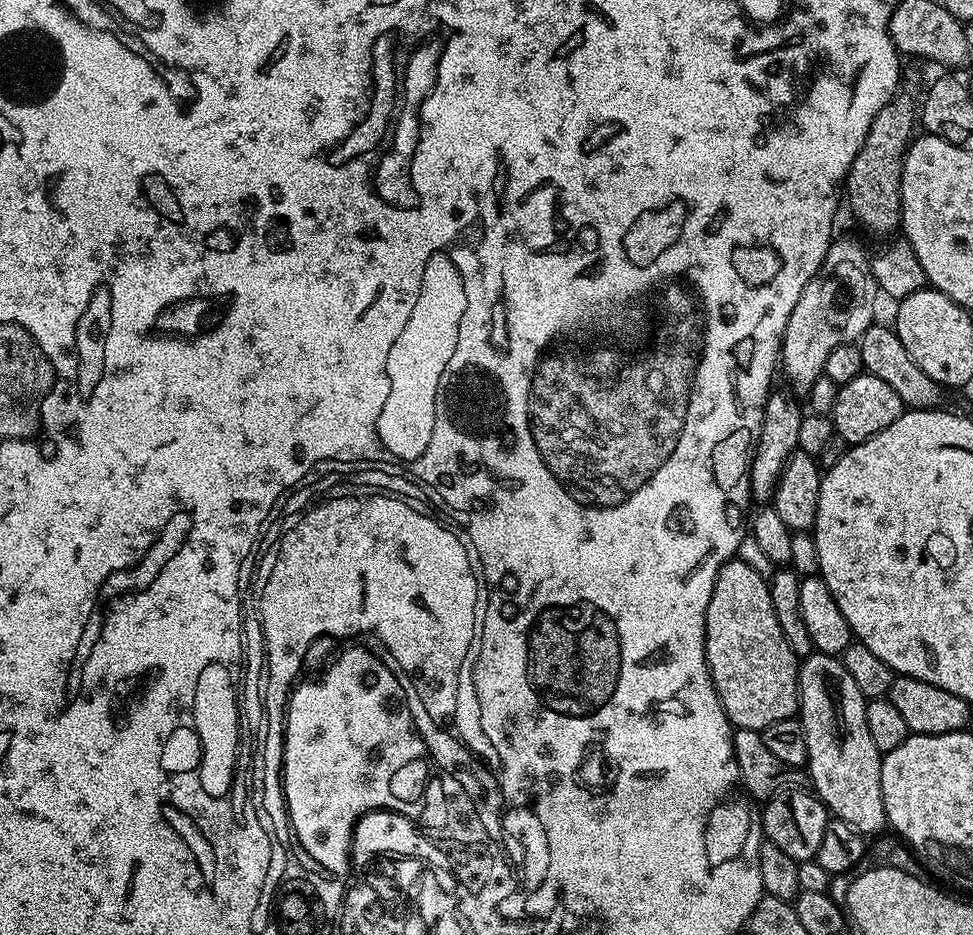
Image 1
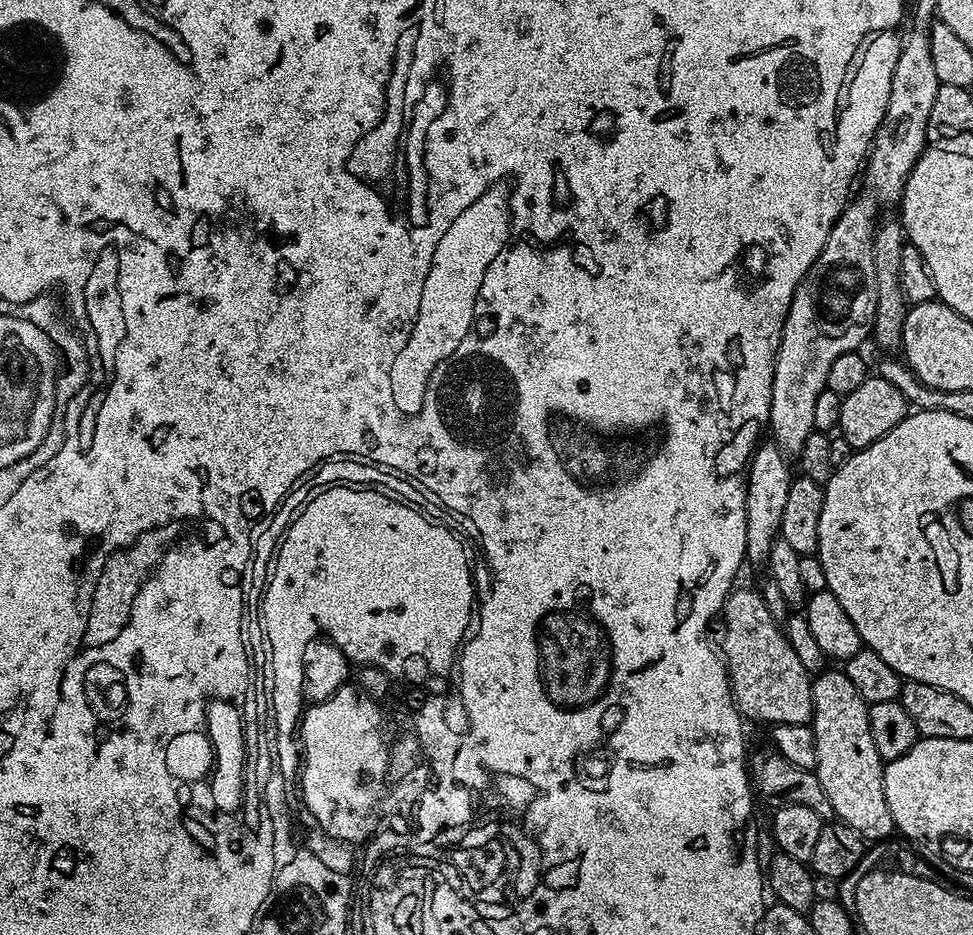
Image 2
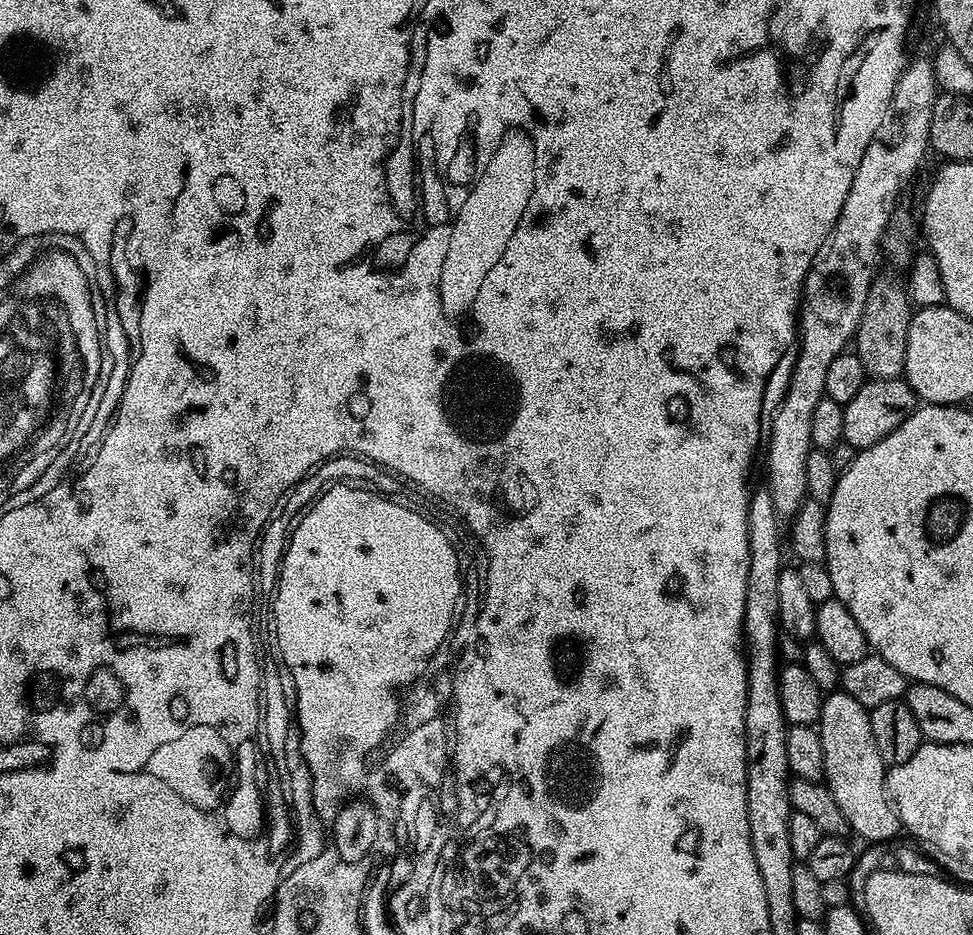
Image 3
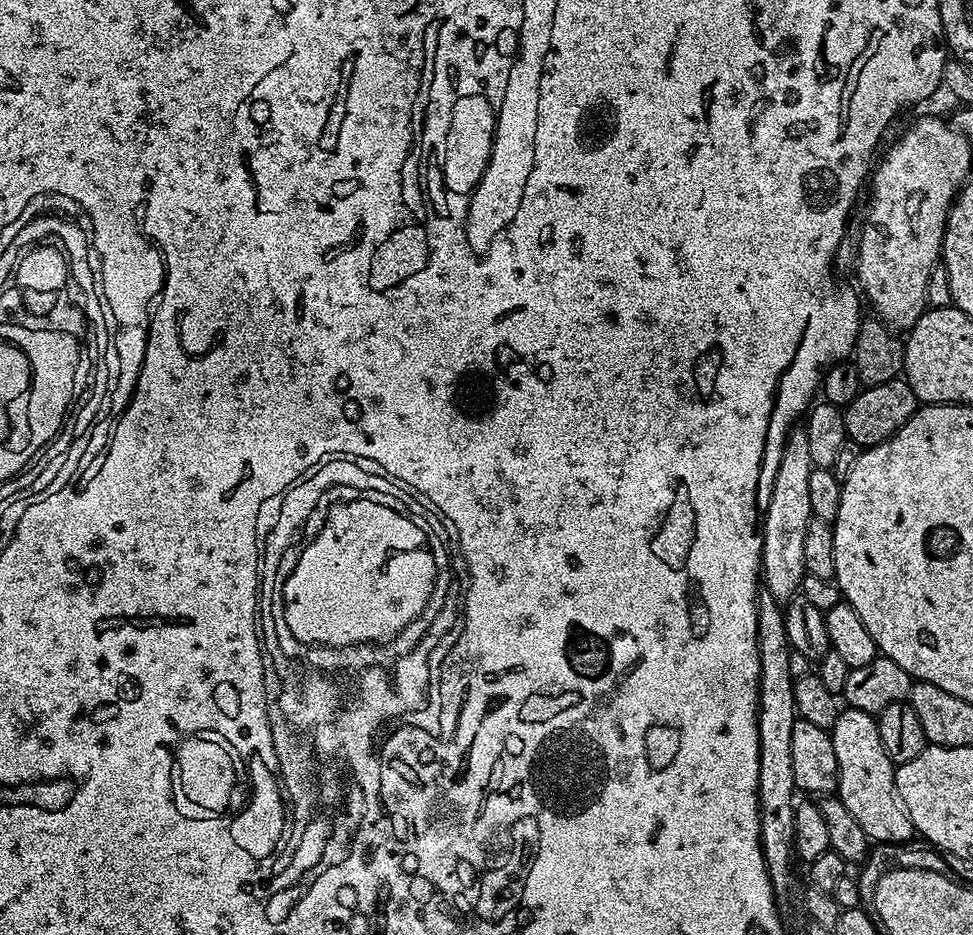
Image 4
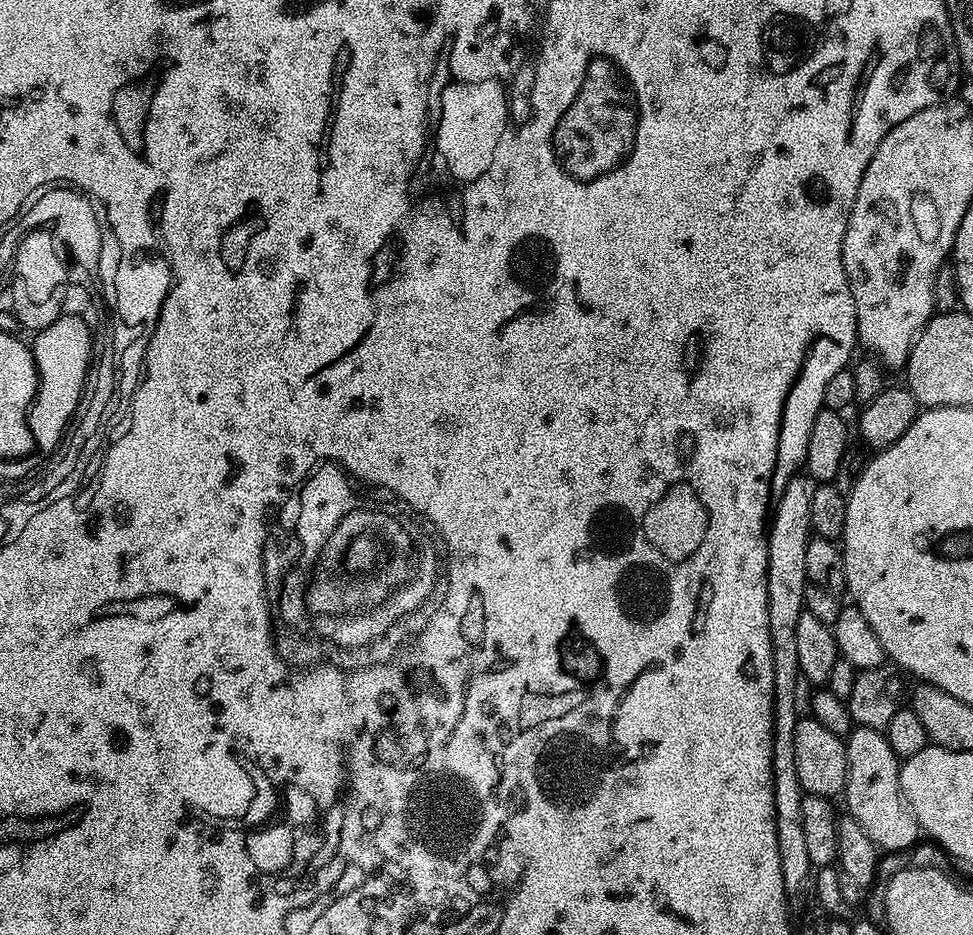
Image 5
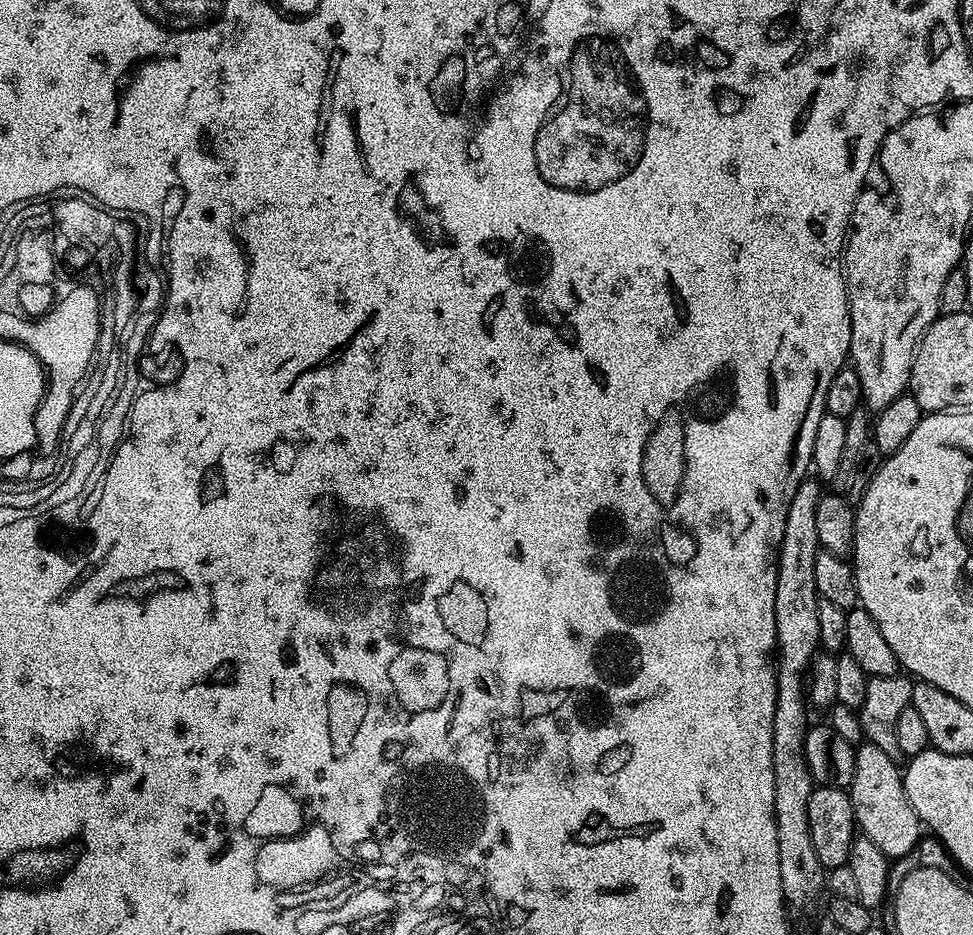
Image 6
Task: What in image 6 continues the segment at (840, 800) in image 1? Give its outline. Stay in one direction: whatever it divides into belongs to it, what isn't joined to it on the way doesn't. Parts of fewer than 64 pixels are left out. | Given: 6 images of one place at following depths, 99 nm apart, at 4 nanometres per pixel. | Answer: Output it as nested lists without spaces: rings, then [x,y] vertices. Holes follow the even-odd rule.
[[[863,743],[856,748],[854,762],[854,778],[850,789],[856,827],[882,854],[889,858],[904,856],[907,852],[915,853],[922,839],[920,815],[910,806],[908,795],[904,789],[902,768],[897,761],[890,758],[878,746]]]

